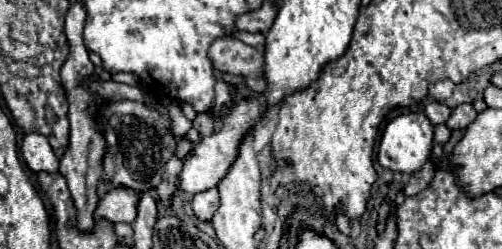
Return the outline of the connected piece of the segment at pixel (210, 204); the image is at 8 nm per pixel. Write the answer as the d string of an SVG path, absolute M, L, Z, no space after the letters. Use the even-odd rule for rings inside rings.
M217 188L195 194L191 204L193 204L193 210L195 210L199 220L211 220L213 214L217 212L217 208L219 208L219 192L217 192Z

